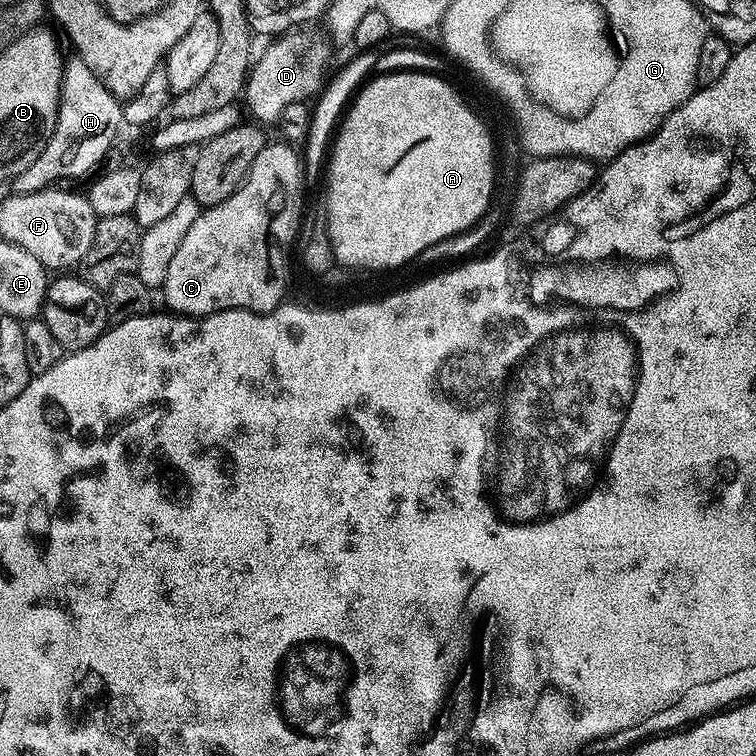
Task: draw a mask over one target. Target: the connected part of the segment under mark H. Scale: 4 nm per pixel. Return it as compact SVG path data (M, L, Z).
M72 58L64 65L64 81L60 84L60 113L56 119L56 129L46 142L46 150L38 154L38 159L26 166L10 182L13 193L37 192L51 188L57 182L68 182L71 176L84 176L95 169L105 154L117 143L116 135L124 124L124 110L121 101L117 100L106 86L79 58Z

